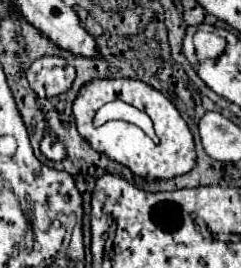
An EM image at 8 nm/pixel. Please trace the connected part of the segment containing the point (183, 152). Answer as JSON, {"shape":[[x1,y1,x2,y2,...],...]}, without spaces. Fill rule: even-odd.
{"shape":[[98,79,90,81,90,85,80,89,78,99,74,101,74,117,76,117,76,127,78,133,90,143,92,149,98,153,104,153,108,159,128,167,134,175,144,177,144,179,174,179,178,175,186,175,194,169,196,165,196,149,194,149,194,139,192,133,186,125,186,121,180,117,180,113,174,109,174,105,164,97,158,95,156,89,148,87,142,81,134,79],[112,101,124,101,134,105,136,109,144,109,148,117,154,123,154,131,160,139,158,145,138,127,125,121,109,121,97,128,94,126,94,115,98,113,100,107]]}

